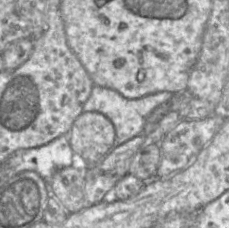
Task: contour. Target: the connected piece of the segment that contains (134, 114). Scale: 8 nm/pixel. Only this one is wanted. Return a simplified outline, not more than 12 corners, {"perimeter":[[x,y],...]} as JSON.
{"perimeter":[[94,85],[83,111],[105,115],[117,144],[141,135],[151,112],[173,96],[127,99]]}

